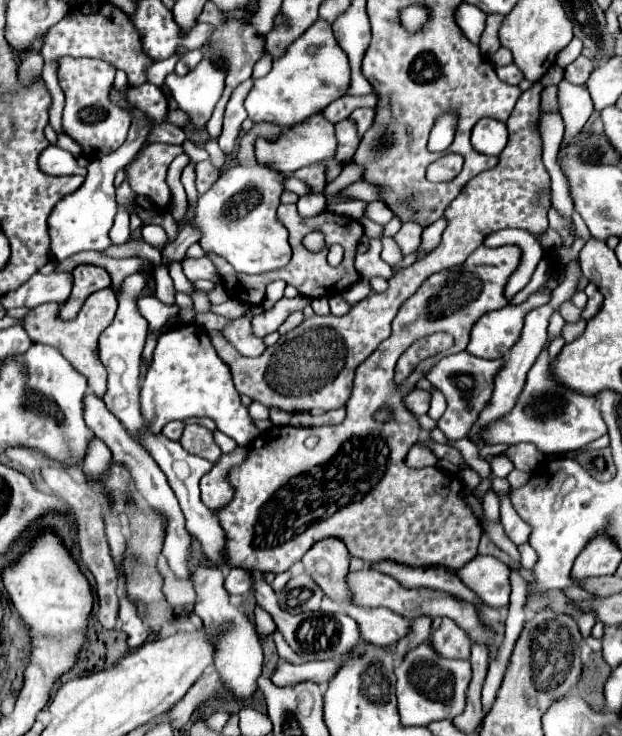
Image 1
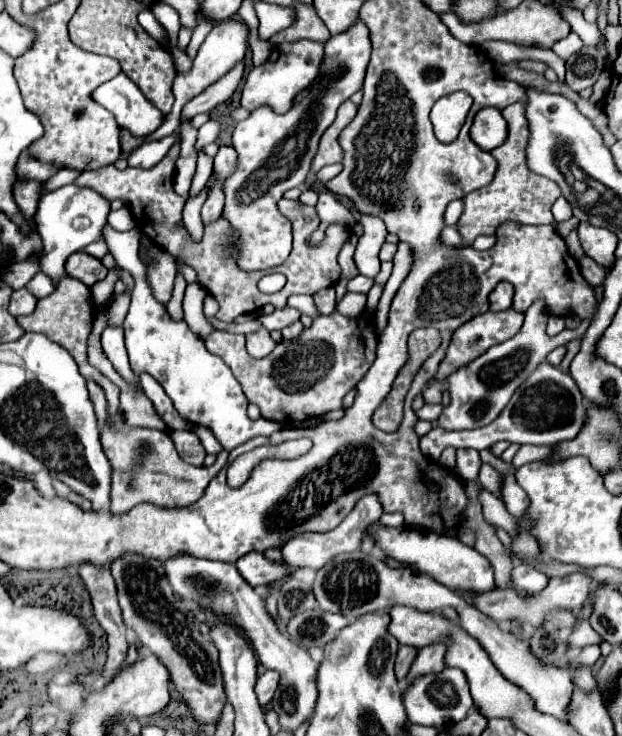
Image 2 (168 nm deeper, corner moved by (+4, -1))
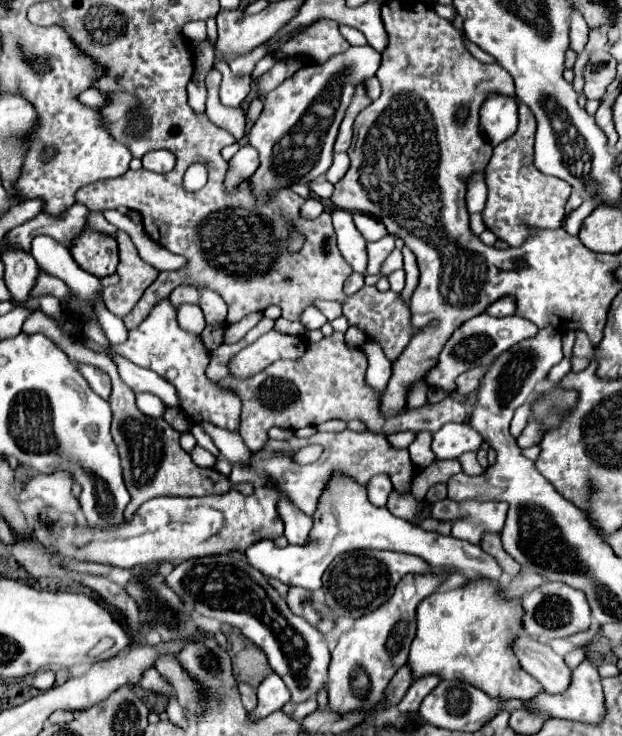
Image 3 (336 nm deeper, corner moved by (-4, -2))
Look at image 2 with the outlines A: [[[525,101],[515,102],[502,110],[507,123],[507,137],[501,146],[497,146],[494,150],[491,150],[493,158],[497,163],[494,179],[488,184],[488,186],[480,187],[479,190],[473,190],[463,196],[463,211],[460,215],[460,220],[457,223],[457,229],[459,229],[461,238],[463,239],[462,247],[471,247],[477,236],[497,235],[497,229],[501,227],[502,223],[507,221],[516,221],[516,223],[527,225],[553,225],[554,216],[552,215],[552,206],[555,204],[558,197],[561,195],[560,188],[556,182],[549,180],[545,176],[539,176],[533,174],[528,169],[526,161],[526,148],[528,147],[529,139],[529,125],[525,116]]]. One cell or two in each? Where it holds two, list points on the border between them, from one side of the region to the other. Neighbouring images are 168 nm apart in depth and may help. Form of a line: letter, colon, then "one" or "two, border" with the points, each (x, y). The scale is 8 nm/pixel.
A: one

